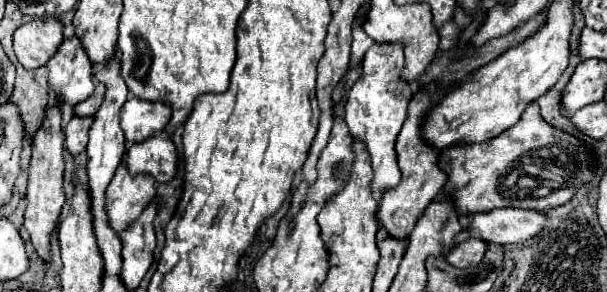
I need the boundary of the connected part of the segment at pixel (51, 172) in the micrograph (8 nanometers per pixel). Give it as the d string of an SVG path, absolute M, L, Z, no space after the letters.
M47 106L45 108L45 122L41 124L41 130L37 130L33 138L33 154L27 170L27 208L25 208L25 222L23 222L23 232L25 238L29 240L31 248L45 260L51 256L51 236L59 224L61 210L65 204L65 190L63 190L63 142L65 136L61 132L61 108L57 106Z

